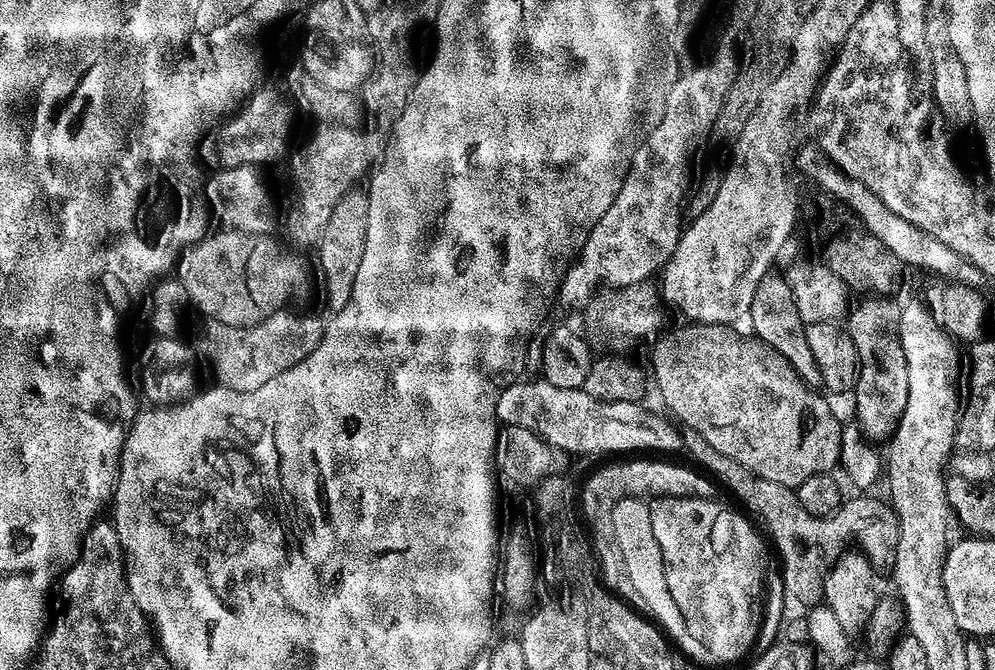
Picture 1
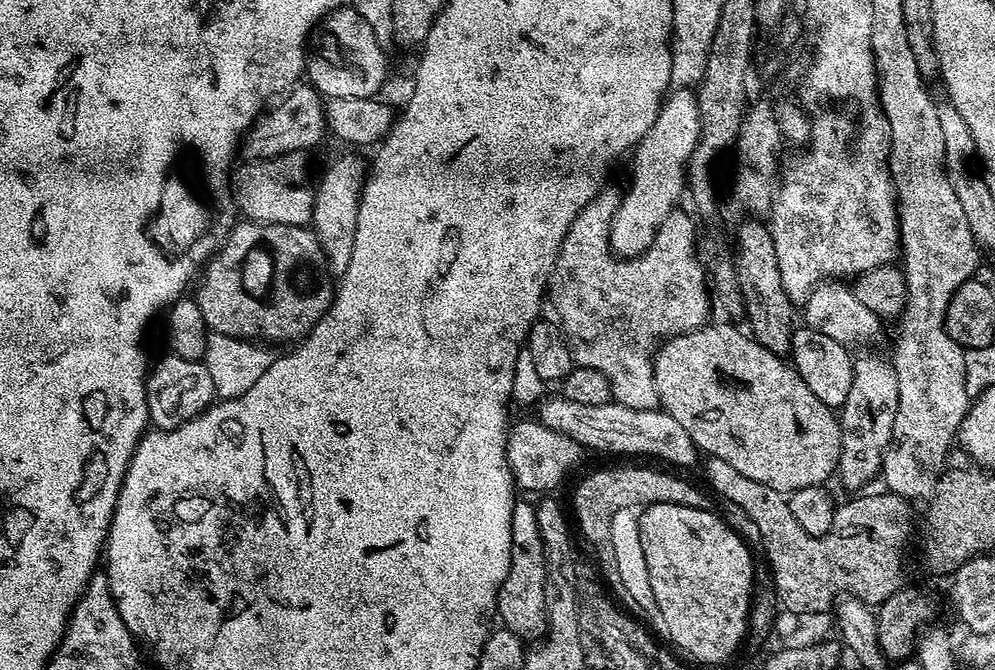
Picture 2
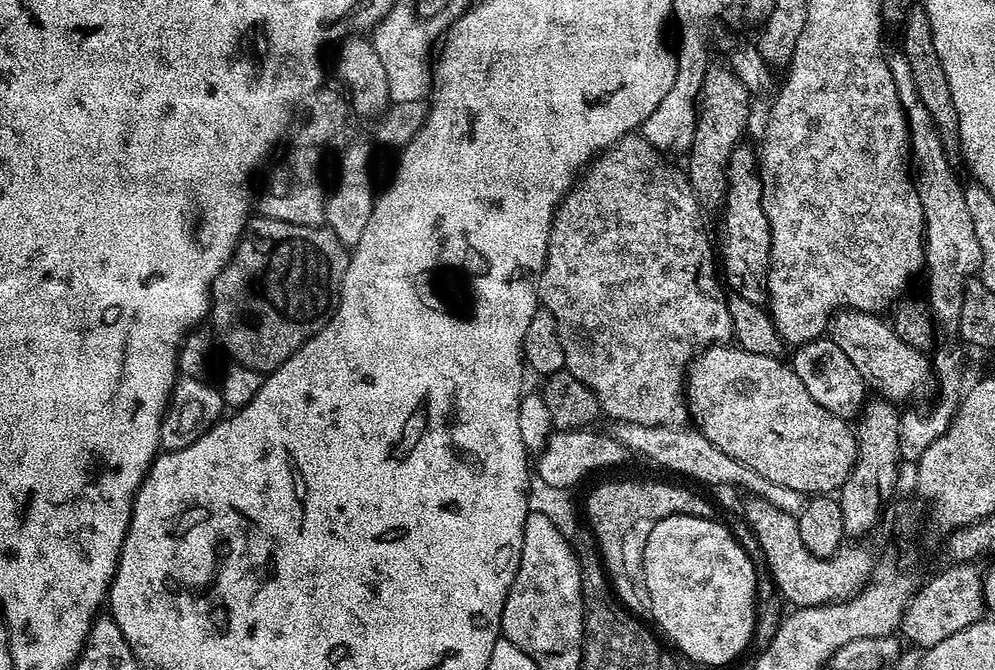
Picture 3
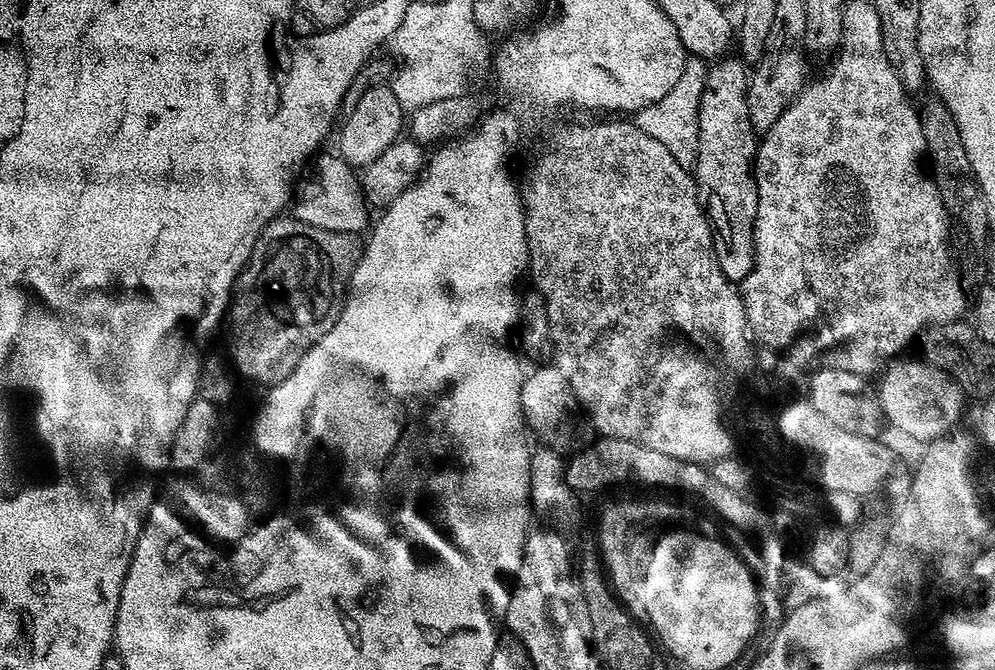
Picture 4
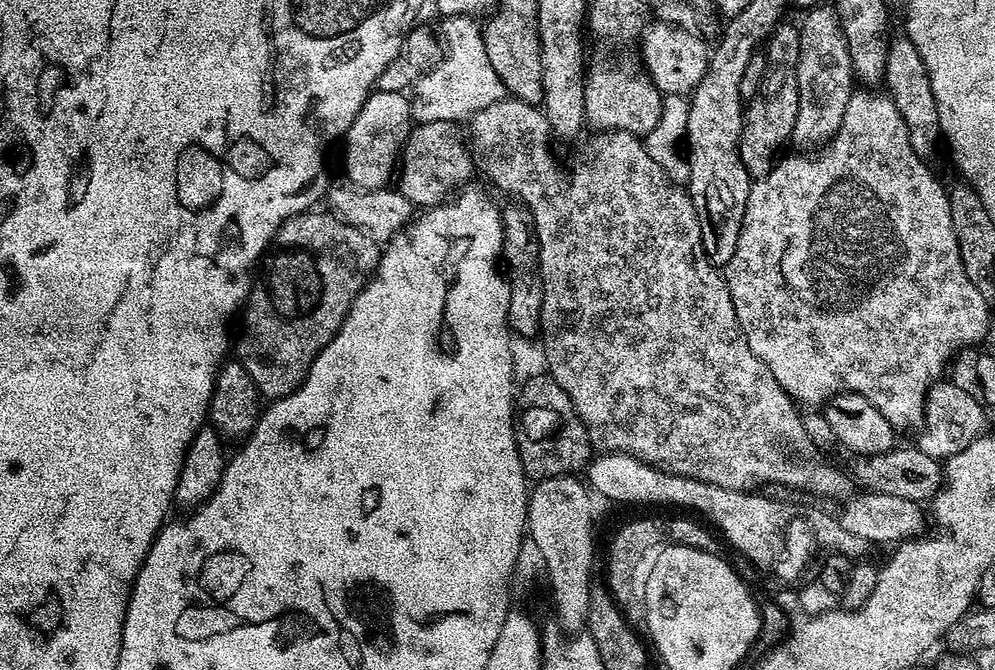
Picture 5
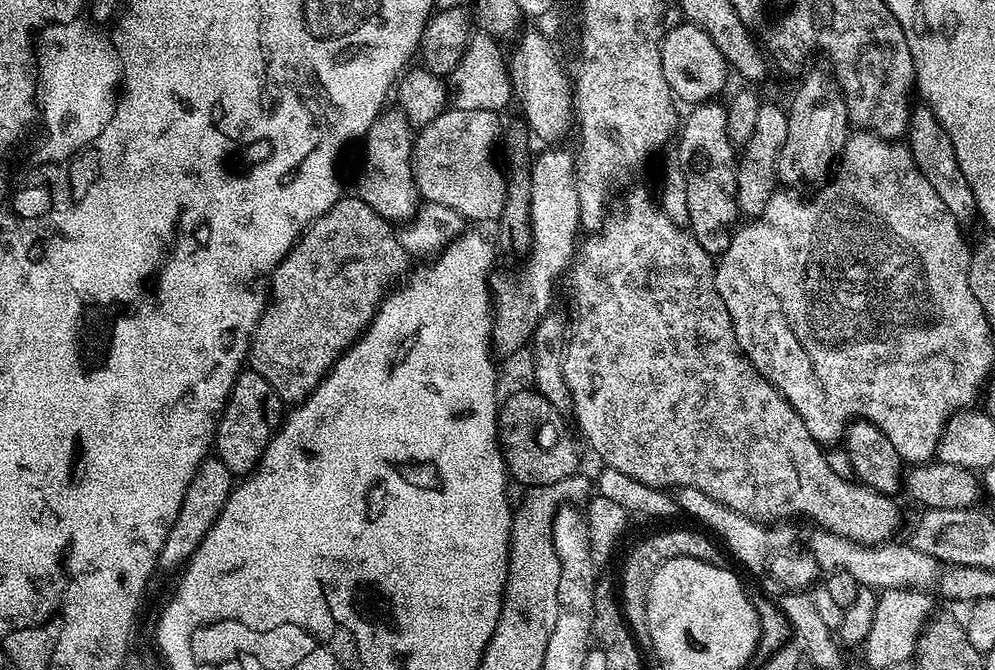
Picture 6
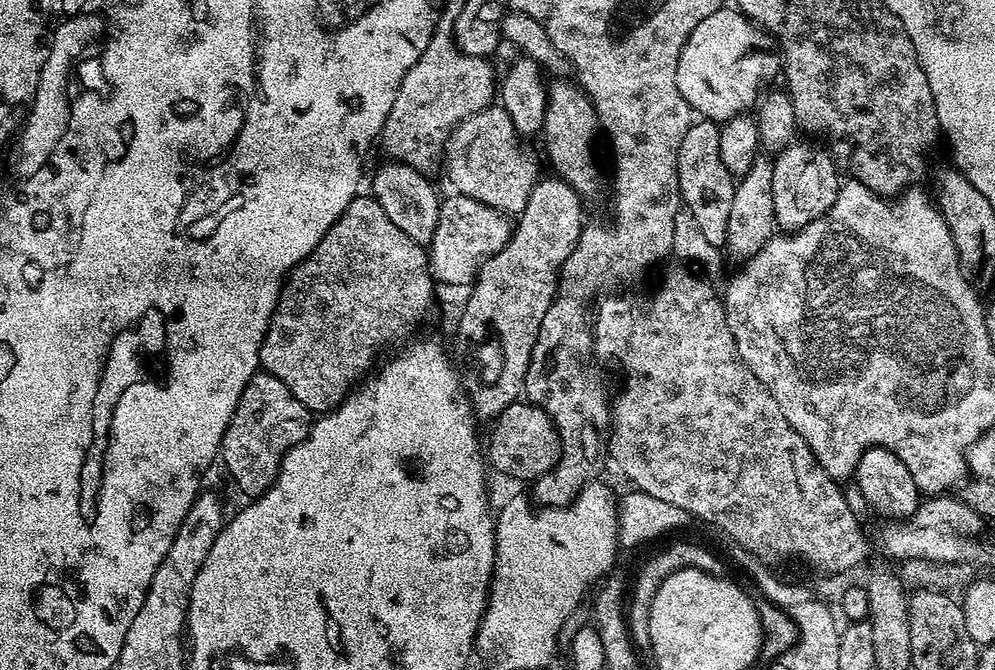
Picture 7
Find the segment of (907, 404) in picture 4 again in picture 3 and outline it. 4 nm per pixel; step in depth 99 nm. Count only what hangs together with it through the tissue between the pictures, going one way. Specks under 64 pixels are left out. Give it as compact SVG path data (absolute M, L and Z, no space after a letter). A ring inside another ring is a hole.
M840 310L831 317L830 339L854 362L865 385L877 388L883 399L893 402L908 400L930 380L930 360L921 349L906 346L887 319L871 312Z

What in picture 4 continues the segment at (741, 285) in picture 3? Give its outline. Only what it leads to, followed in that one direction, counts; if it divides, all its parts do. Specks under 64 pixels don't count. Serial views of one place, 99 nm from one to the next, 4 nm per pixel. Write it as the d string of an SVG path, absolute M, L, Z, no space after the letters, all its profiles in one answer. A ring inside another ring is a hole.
M720 58L708 68L706 82L702 90L702 102L698 106L698 130L700 131L700 149L694 169L696 194L708 216L708 225L712 231L714 254L722 274L733 282L746 278L754 262L754 222L758 214L758 190L754 175L754 161L758 147L758 132L753 128L748 113L749 73L740 58L728 60Z

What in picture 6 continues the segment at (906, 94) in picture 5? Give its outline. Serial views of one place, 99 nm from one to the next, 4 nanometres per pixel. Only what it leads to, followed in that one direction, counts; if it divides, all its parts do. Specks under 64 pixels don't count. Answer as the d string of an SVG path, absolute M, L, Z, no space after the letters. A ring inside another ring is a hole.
M918 104L913 107L906 138L915 165L918 166L918 170L922 172L930 186L937 191L938 198L942 198L942 202L946 202L946 210L950 210L950 214L954 214L954 218L958 222L972 219L975 221L978 213L974 190L970 188L966 176L958 164L957 154L954 152L954 144L950 140L949 134L927 104Z

